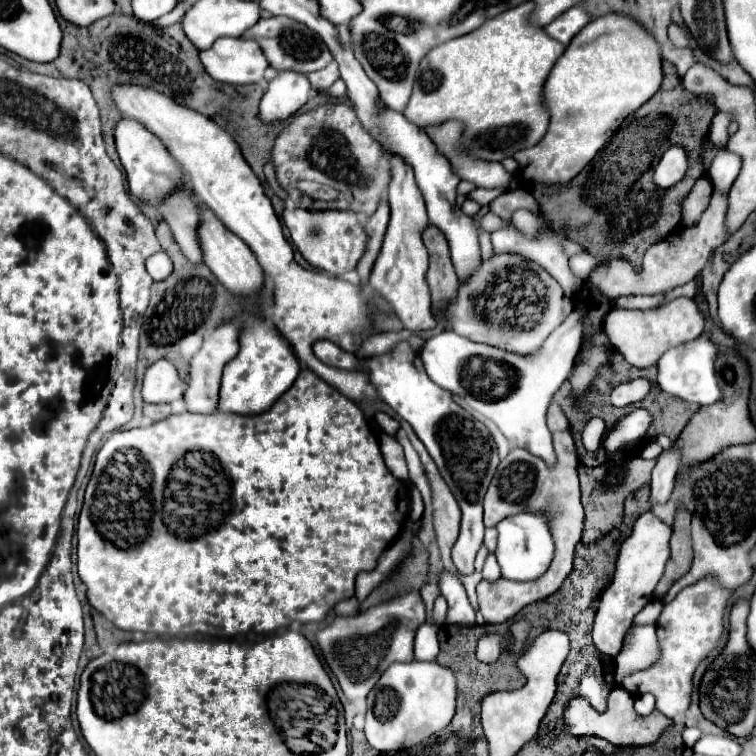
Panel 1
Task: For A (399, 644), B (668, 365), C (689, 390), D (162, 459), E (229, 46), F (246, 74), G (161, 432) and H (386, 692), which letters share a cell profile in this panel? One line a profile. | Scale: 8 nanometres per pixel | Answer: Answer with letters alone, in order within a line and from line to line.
A
B C
D G
E F
H

